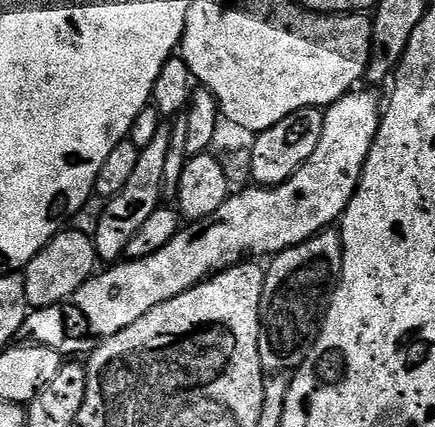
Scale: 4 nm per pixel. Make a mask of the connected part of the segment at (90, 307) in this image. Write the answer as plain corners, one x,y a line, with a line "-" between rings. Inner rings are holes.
360,91
347,92
338,102
328,105
324,112
322,139
318,142
318,150
310,154
310,158
286,183
277,184
274,188
248,186
245,192
240,192
237,196
236,193
229,195
228,200
222,202
218,210
214,210
214,214
210,214
204,220
195,221
191,227
181,227
178,235
170,242
166,242
166,246
158,250
158,254
113,263
105,267
108,269
104,273
101,271
99,274
93,274
68,300
29,311
26,322
22,322
20,327
19,339
46,346
64,358
80,358
80,355
83,357
91,353
100,341
126,330
126,326
134,326
134,322
138,322
142,314
150,314
154,306
173,300
184,292
193,291
199,285
196,284
199,280
206,279
211,272
216,272
227,264
238,263
247,252
271,258
277,252
285,252
287,248
306,242
329,226
335,225
344,215
350,198
356,193
356,187
362,178
362,170
366,166
366,158
374,146
374,138
378,134
382,115
382,100
372,92

